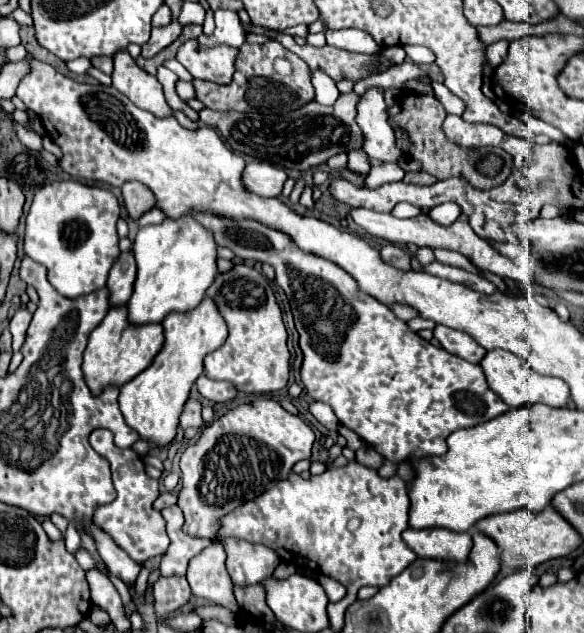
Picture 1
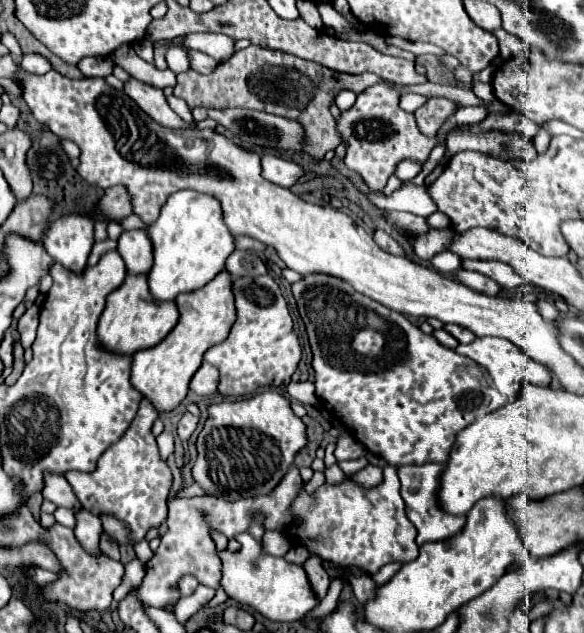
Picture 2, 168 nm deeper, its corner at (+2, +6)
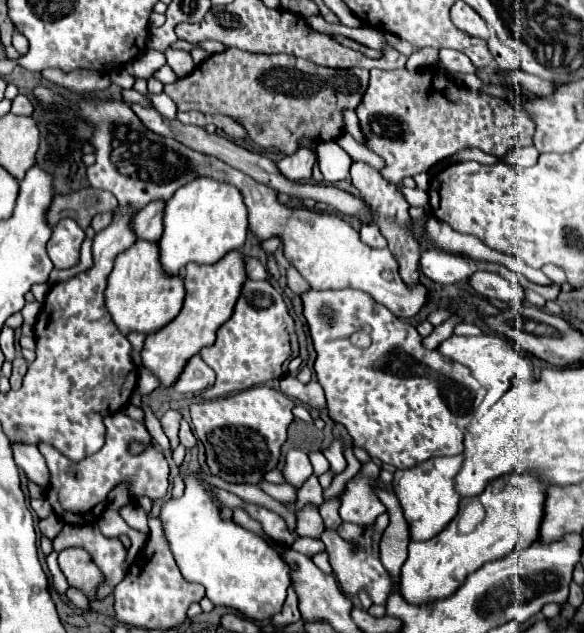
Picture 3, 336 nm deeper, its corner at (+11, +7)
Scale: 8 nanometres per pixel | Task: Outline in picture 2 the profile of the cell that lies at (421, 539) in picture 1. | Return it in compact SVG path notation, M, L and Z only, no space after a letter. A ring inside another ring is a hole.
M425 464L425 466L399 466L399 478L401 478L401 496L405 500L407 506L407 518L411 520L411 524L417 528L417 544L425 544L425 542L437 542L437 540L445 540L451 538L451 534L461 532L461 528L465 526L465 516L453 516L449 512L445 512L439 506L439 498L437 498L437 490L441 484L441 474L443 474L445 464Z

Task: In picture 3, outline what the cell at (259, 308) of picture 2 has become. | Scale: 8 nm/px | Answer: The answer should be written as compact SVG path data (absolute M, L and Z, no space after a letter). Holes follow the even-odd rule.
M248 279L242 285L234 315L218 329L216 343L200 351L200 357L216 373L216 383L204 391L206 399L224 397L286 375L288 363L298 357L298 341L282 295L268 281Z

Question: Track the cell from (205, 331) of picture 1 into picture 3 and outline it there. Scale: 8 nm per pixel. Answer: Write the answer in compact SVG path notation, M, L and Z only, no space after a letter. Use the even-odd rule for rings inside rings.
M234 251L224 255L224 259L216 265L186 265L182 279L186 289L182 311L166 327L148 335L140 353L142 367L160 381L160 387L174 385L188 359L196 355L202 347L214 345L216 331L230 319L234 303L240 295L240 287L246 281L244 259L238 251Z

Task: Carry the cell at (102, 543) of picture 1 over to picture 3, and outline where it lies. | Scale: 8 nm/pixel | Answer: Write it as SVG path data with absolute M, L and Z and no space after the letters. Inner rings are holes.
M12 445L14 451L14 461L16 465L26 473L26 477L36 483L42 489L48 489L48 467L46 461L42 457L42 453L38 451L38 447L34 445Z

